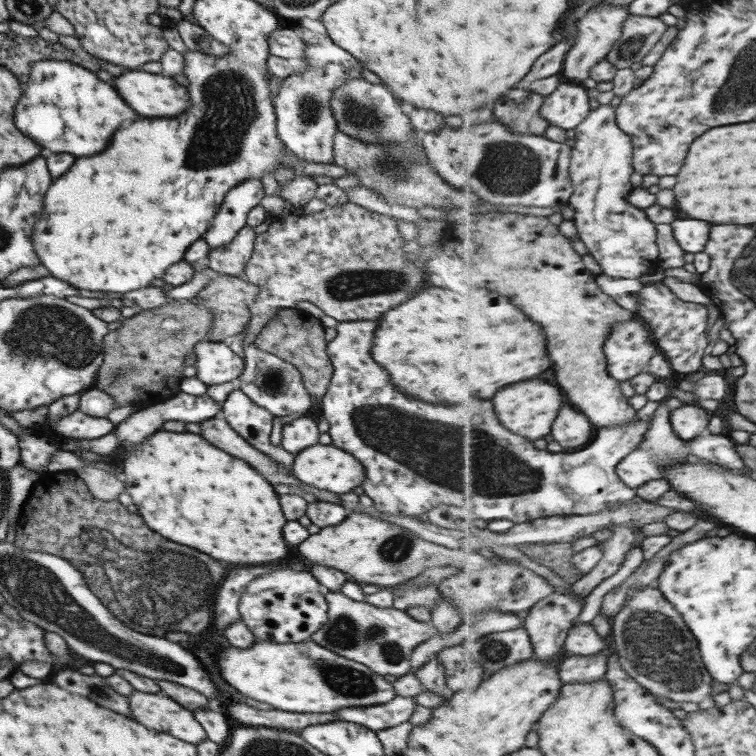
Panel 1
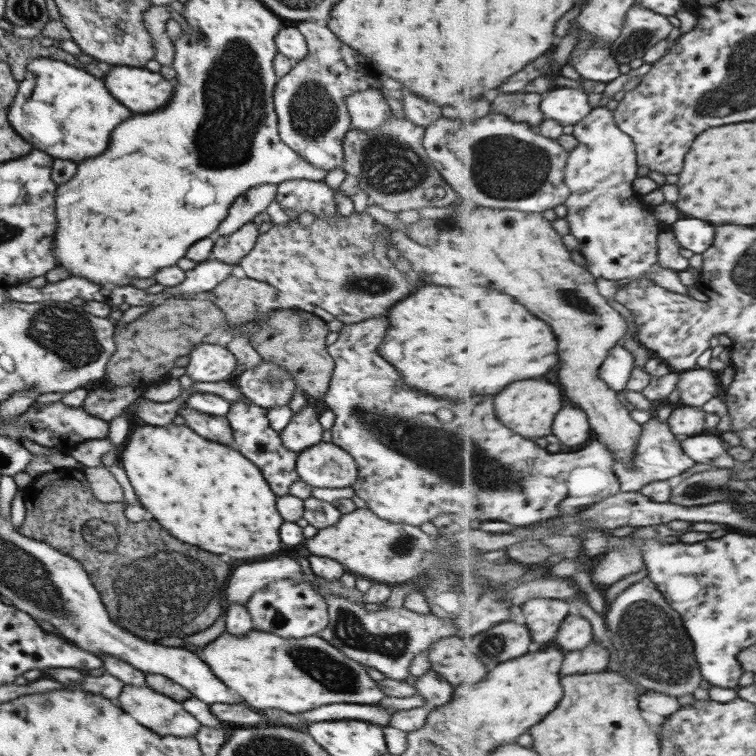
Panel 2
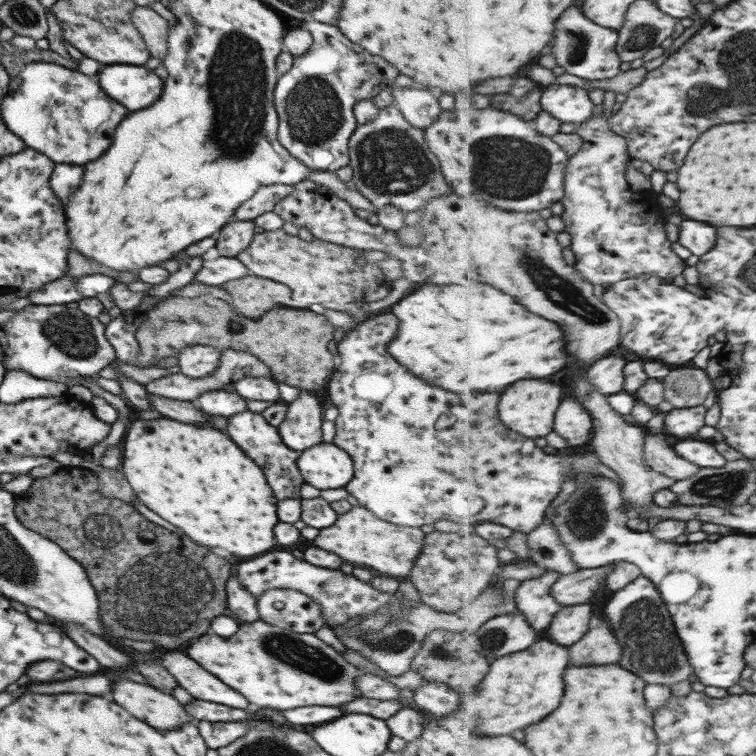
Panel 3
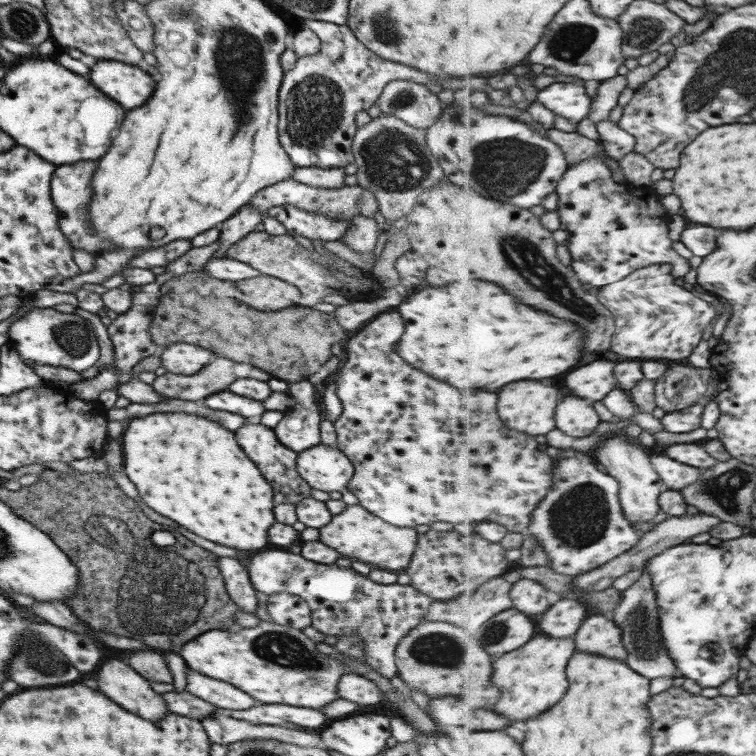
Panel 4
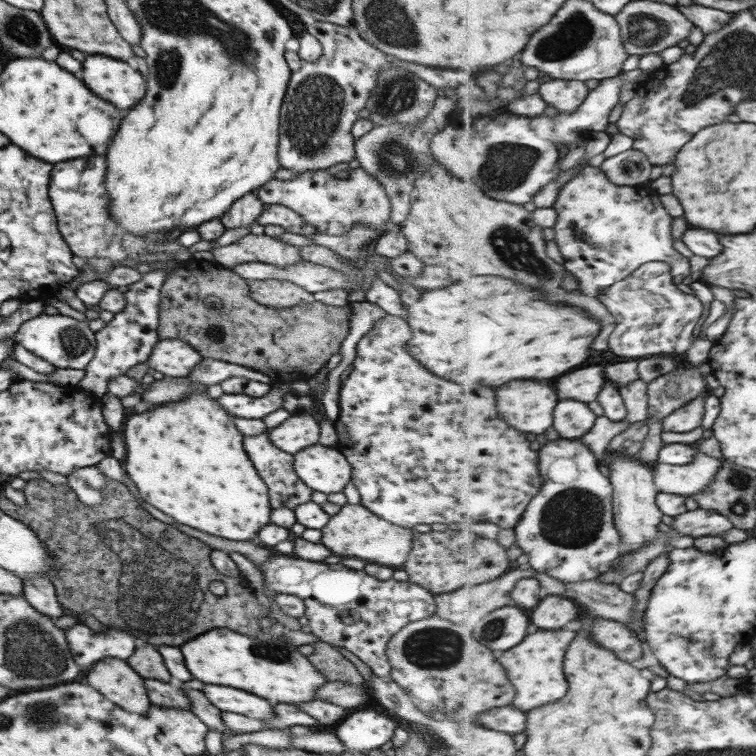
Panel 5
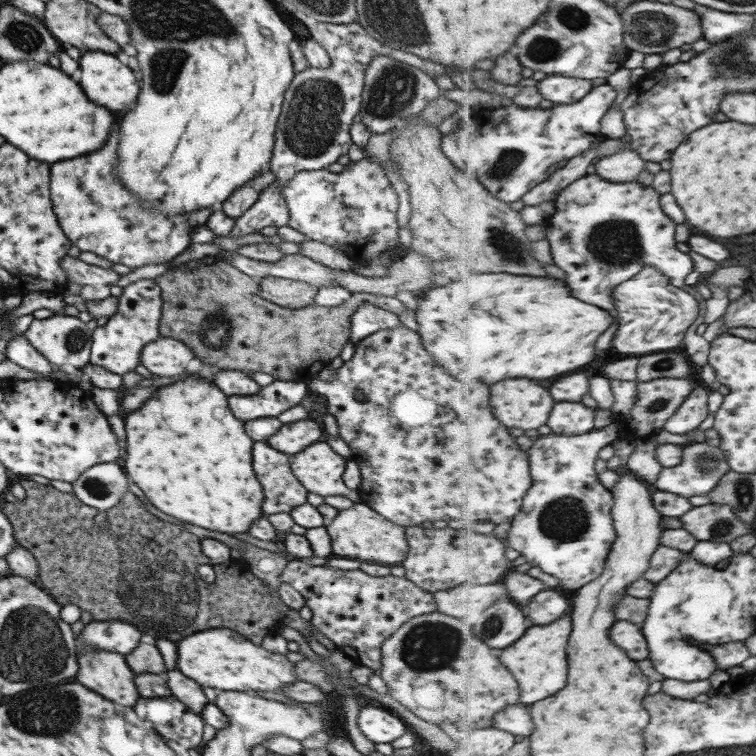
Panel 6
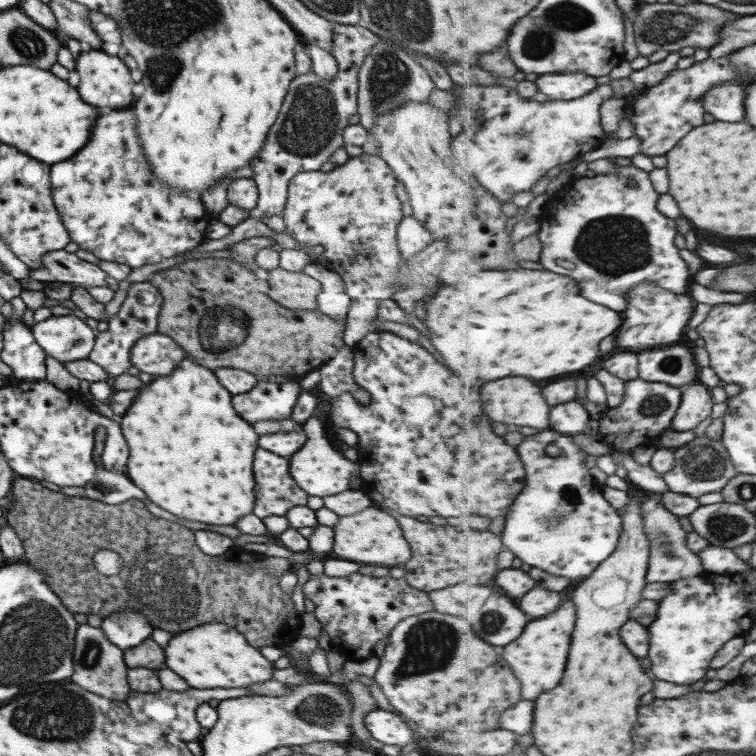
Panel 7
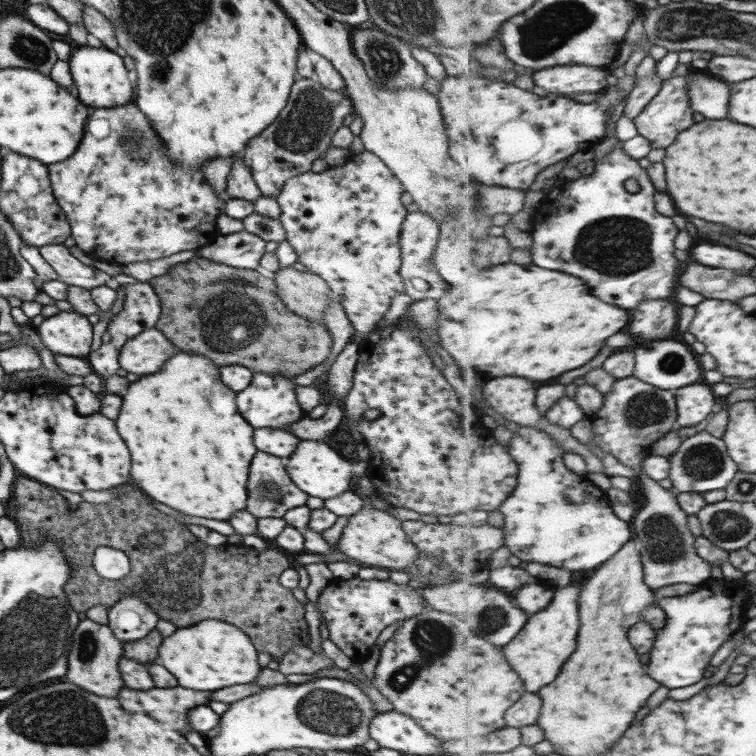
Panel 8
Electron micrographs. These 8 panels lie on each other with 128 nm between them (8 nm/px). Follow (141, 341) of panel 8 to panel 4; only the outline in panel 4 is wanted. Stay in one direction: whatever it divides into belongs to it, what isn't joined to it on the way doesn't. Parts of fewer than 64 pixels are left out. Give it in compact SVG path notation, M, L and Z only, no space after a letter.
M172 343L160 349L158 356L162 361L161 372L183 376L200 372L216 357L211 350L192 343Z

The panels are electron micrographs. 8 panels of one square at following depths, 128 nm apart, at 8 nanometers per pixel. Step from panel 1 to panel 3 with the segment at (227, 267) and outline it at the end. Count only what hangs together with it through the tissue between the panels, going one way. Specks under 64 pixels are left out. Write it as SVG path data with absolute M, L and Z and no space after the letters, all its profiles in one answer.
M229 220L219 230L220 236L215 244L218 254L223 257L236 257L252 242L256 234L254 227L255 222L251 220Z

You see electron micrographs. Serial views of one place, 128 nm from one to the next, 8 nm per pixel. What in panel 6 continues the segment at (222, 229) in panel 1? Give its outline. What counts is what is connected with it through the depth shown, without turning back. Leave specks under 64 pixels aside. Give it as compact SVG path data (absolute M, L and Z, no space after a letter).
M363 159L350 161L340 173L325 169L297 172L282 188L283 200L289 208L289 225L307 236L309 240L328 244L355 262L368 263L375 258L391 256L395 259L399 224L397 210L399 200L386 171L378 163Z

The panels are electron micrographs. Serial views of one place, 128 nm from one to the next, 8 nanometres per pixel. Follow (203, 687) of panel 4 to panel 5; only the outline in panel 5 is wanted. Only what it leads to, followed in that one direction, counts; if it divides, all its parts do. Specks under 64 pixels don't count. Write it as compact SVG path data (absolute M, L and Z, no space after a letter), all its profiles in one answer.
M208 684L204 688L204 694L208 700L222 712L234 712L242 716L252 716L256 720L267 720L272 718L272 704L252 696L248 692L242 692L238 688L226 688L226 686L212 686Z

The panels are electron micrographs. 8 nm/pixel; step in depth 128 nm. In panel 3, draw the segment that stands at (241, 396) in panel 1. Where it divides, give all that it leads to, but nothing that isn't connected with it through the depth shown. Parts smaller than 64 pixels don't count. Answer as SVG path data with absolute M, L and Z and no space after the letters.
M248 409L228 417L228 434L230 438L256 462L260 464L266 480L270 480L270 488L274 490L276 498L300 498L300 488L305 483L299 468L296 466L301 451L295 451L282 443L278 430L272 427L261 413L254 413Z

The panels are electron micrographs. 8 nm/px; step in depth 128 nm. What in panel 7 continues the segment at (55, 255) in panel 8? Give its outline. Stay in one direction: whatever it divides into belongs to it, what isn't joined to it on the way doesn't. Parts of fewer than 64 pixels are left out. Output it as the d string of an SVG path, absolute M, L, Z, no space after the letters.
M64 249L47 252L43 266L52 276L52 283L67 283L73 287L104 286L108 275L97 264L81 260L75 253Z

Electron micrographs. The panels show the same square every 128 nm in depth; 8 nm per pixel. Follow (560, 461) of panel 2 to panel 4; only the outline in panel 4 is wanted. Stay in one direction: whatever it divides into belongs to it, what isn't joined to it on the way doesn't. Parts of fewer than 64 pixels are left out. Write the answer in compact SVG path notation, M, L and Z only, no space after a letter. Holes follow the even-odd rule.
M391 309L386 313L379 313L371 321L365 323L354 337L348 340L345 346L348 359L342 370L335 375L336 396L340 399L343 410L338 416L338 420L333 423L337 434L337 442L334 446L352 461L355 468L350 484L348 484L348 488L350 488L348 491L356 496L360 502L359 505L364 506L368 512L382 518L384 522L399 527L412 528L420 526L420 524L430 525L436 521L448 521L455 523L460 529L471 529L480 522L497 522L509 528L511 534L521 532L527 535L534 520L535 511L540 508L540 504L548 498L548 494L555 487L555 460L546 454L546 449L538 444L538 440L534 436L507 426L507 421L499 415L498 394L482 392L482 390L454 389L450 384L434 380L432 376L416 370L408 362L404 362L396 350L402 334L404 334L404 320L402 320L398 311ZM440 452L442 452L442 460L446 460L448 470L446 470L446 466L440 470L440 460L438 460Z

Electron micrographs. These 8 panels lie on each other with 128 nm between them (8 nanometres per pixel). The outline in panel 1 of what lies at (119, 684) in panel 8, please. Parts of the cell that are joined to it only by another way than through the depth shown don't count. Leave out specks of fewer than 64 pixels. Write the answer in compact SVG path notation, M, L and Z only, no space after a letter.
M134 691L130 696L132 718L152 731L168 733L180 740L200 744L207 738L192 711L162 694Z

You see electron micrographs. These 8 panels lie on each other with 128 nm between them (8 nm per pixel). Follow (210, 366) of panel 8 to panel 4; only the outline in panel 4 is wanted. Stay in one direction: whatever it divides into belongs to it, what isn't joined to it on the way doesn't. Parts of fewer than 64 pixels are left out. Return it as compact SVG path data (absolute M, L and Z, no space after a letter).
M152 414L146 418L134 418L124 436L124 472L136 484L142 500L158 514L178 522L190 532L208 538L216 544L244 550L260 550L268 546L268 528L276 522L272 508L272 488L252 464L252 460L242 452L234 434L222 428L218 422L202 418L198 414Z

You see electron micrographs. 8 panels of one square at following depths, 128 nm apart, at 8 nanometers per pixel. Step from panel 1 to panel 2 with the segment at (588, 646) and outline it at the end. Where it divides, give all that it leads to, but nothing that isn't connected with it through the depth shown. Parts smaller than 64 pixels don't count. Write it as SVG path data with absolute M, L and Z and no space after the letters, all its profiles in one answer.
M577 611L566 618L557 636L557 645L566 652L586 650L592 646L594 628L592 622L580 615Z

